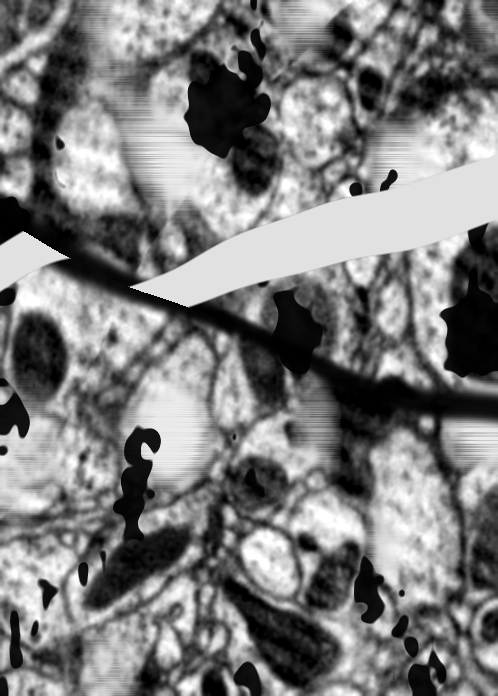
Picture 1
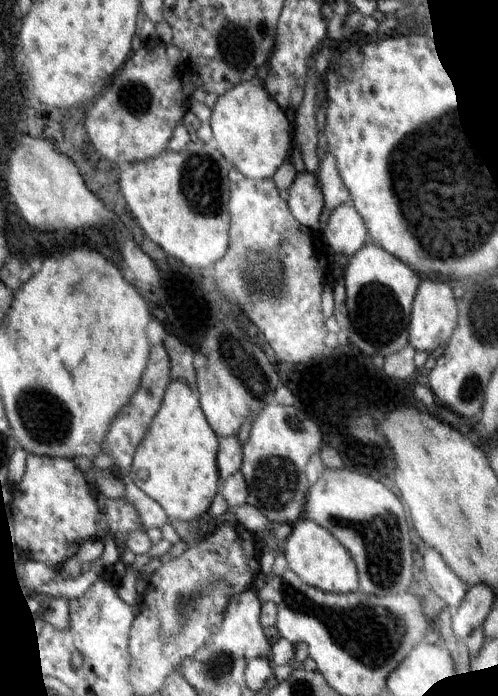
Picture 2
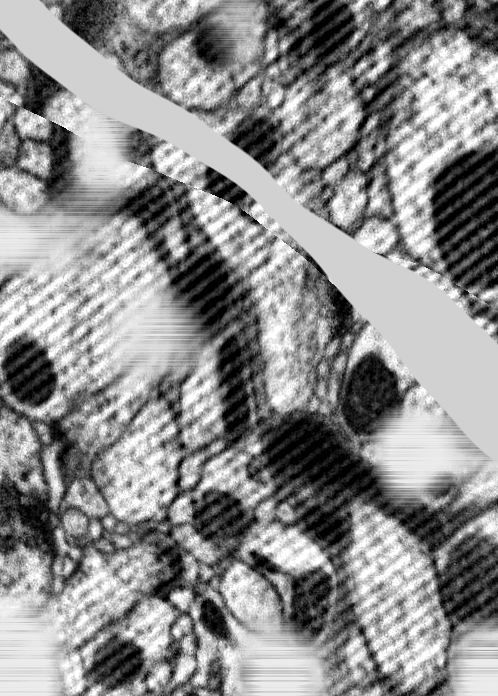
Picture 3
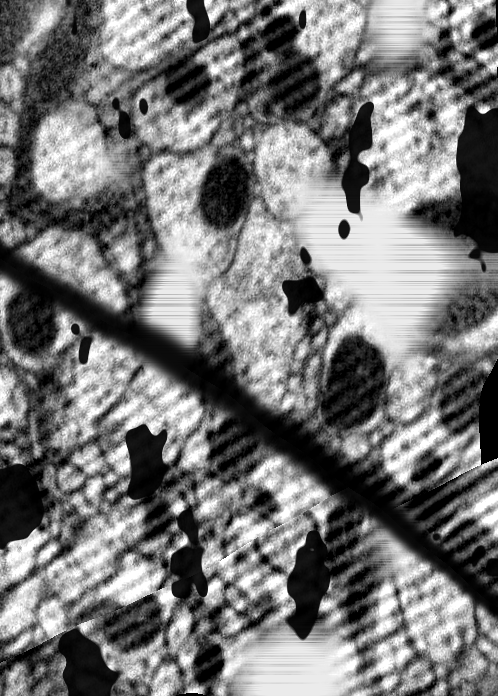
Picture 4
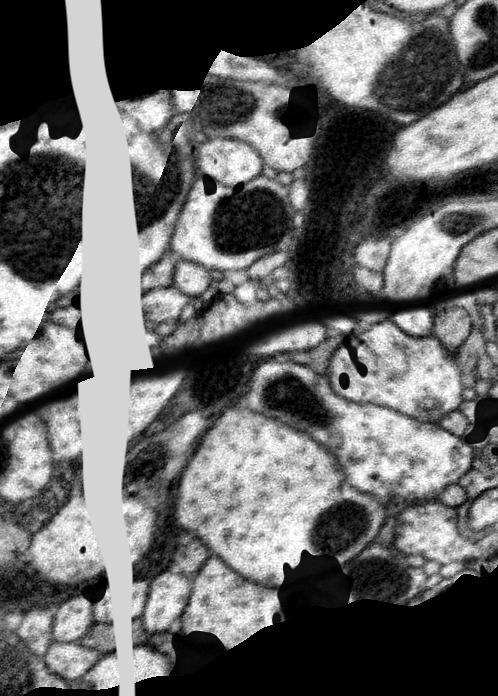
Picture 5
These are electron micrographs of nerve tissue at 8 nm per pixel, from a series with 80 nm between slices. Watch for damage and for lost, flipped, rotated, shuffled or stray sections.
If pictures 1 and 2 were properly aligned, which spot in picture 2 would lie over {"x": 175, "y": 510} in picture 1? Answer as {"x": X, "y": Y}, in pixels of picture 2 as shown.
{"x": 216, "y": 542}

